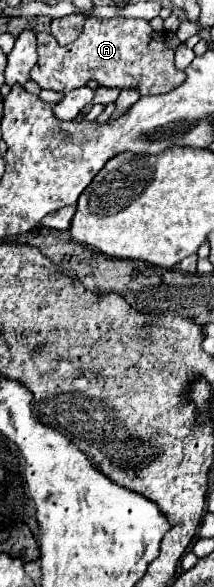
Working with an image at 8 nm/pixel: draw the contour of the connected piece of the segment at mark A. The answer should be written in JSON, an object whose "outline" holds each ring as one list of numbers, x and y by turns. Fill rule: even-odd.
{"outline":[[87,18,85,28,81,36,67,46,59,46,57,40,51,34,37,34,37,52,39,60,31,70,31,78,47,90,59,90,59,92,71,92,75,88,85,86,89,80,97,80,101,86,111,86,111,88,133,88,139,86,141,94,163,94,167,90,173,90,177,84,185,80,185,72,177,70,173,66,173,50,169,50,163,42,163,34,153,32,147,20,127,20,127,18]]}

